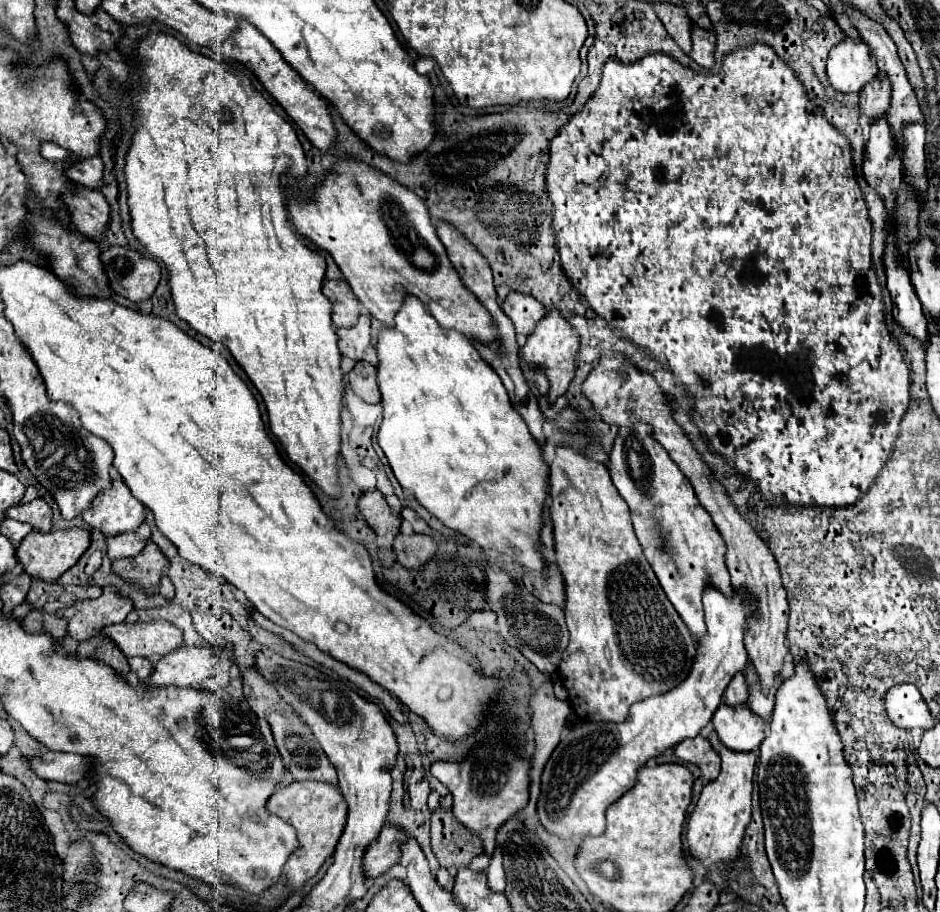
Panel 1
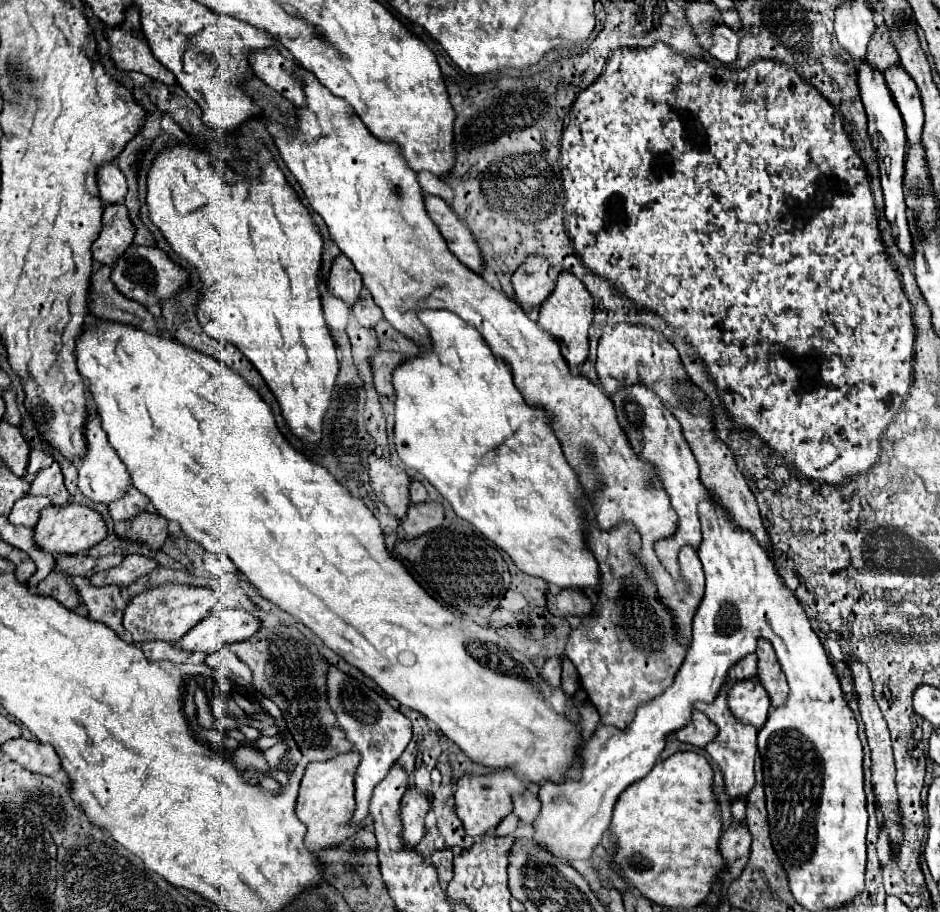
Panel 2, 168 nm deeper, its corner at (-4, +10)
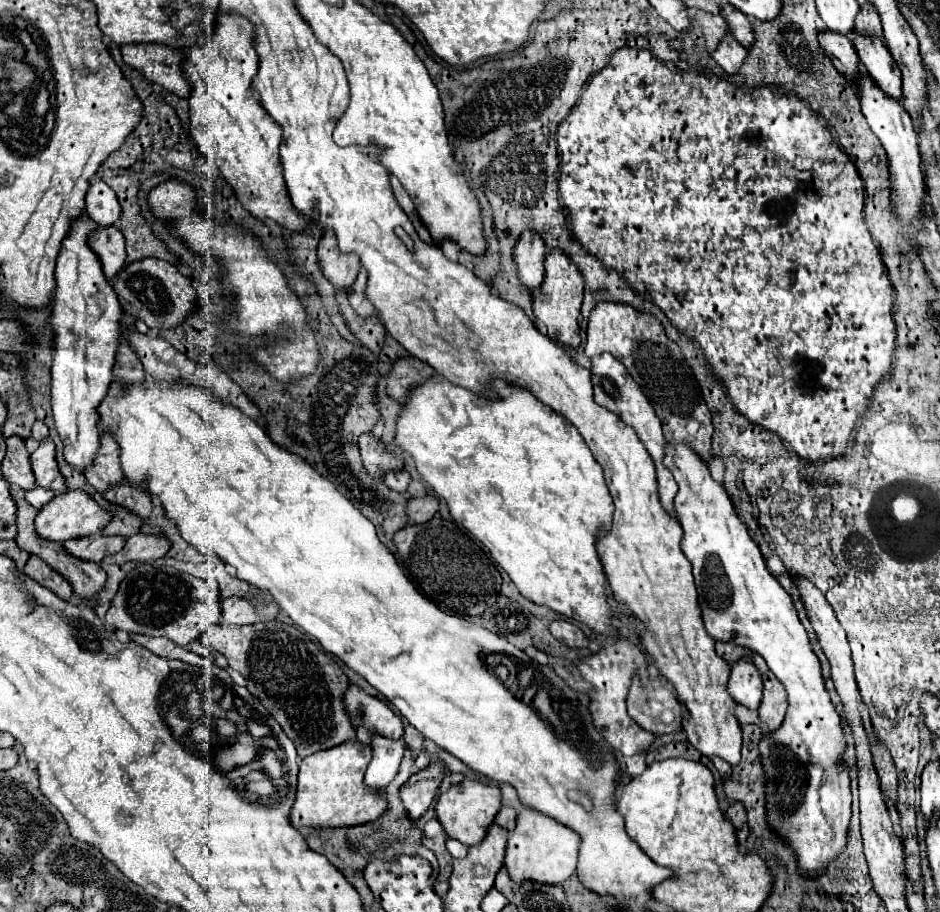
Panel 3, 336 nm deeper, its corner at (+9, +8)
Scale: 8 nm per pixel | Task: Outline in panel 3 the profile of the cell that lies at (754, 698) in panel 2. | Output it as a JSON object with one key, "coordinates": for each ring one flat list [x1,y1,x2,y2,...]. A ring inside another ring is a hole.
{"coordinates":[[742,660,732,666,732,674,726,686,728,694,736,704,746,706,748,710,758,710,762,698,762,678,752,662]]}

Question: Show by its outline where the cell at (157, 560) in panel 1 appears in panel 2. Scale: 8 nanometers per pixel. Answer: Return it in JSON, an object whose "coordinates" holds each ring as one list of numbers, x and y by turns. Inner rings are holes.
{"coordinates":[[139,512,135,520,121,520,115,524,119,538,139,540,153,550,159,550,167,540,167,522,155,512]]}

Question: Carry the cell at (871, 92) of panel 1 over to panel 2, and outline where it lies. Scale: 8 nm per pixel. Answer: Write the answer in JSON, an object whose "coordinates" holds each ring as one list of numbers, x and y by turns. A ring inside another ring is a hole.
{"coordinates":[[875,28,875,36,871,36,871,44,867,46,867,62,881,72,887,66,899,62,899,54,893,46,889,28]]}

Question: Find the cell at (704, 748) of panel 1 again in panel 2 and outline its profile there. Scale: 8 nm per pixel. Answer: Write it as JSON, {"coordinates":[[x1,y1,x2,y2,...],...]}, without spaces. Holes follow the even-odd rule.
{"coordinates":[[693,710,691,722,685,724,683,728,675,730,673,736,681,742,689,742,689,744,703,748,709,740,713,740,717,736,717,726,707,716,703,716,699,710]]}

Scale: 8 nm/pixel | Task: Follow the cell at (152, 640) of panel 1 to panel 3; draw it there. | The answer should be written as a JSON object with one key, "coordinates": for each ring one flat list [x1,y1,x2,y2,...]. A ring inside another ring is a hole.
{"coordinates":[[138,564,120,584,118,594,106,614,106,622,116,630,162,636,178,646,186,646,220,618,218,586,184,574,172,566]]}

